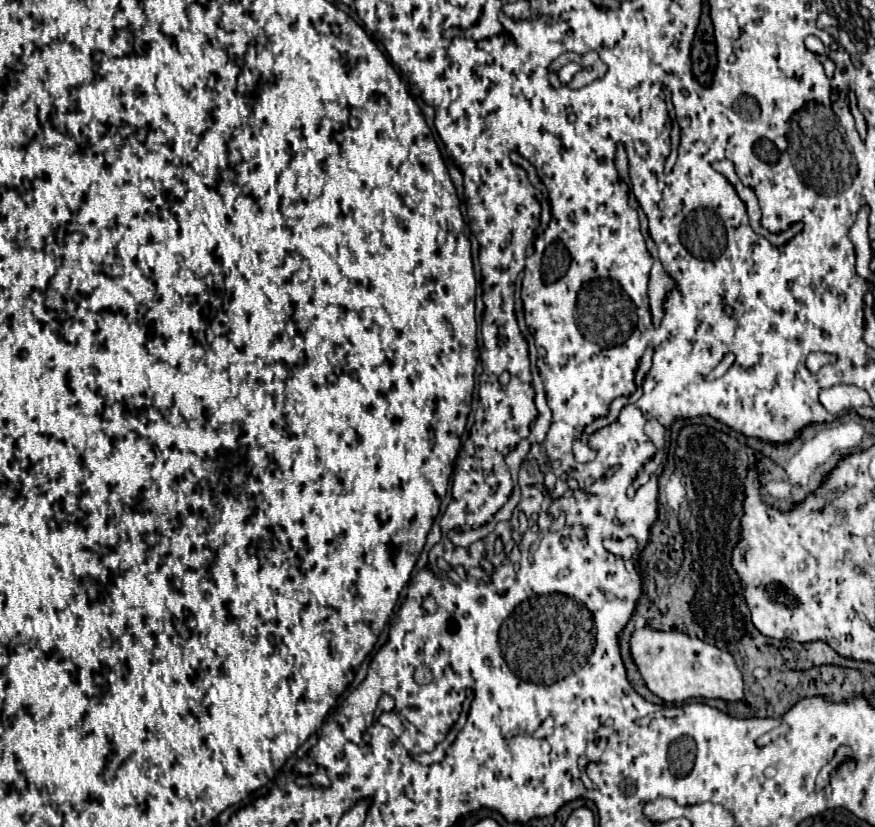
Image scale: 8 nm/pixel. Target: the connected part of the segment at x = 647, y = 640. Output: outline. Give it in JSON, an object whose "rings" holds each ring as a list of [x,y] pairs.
{"rings":[[[646,626],[646,632],[636,628],[630,636],[630,656],[638,666],[646,686],[664,702],[684,702],[688,698],[722,698],[742,700],[742,674],[734,658],[712,644],[690,638],[682,632],[664,632]]]}

